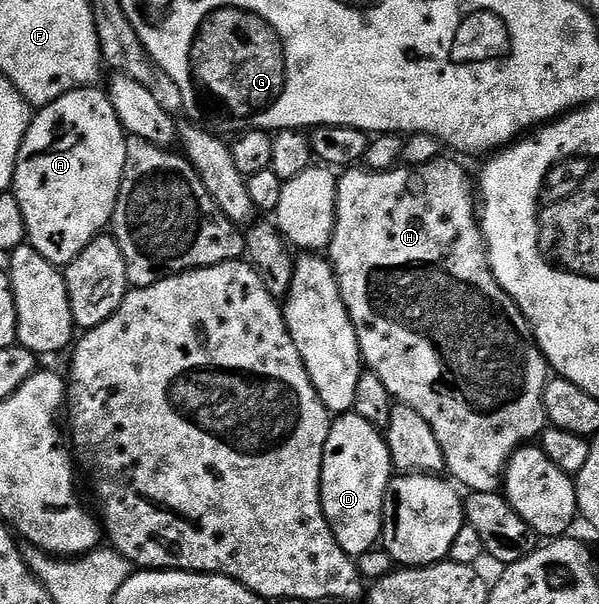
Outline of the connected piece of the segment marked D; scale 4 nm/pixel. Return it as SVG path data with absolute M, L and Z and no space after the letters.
M354 410L336 415L325 442L323 473L321 474L321 506L327 525L333 530L333 538L349 557L356 558L374 549L383 535L383 499L385 490L393 479L393 465L384 433L374 428Z

